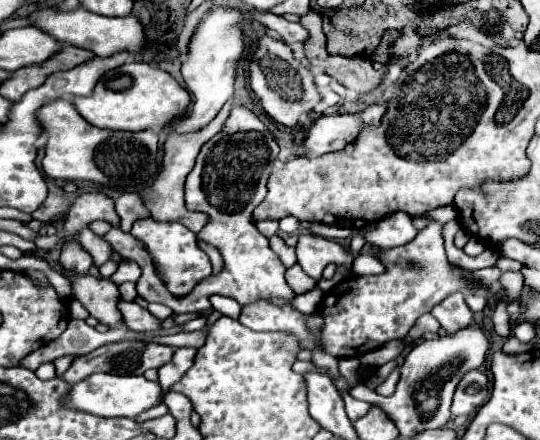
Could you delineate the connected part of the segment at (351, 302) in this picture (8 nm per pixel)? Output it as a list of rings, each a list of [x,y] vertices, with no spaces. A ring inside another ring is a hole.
[[[430,222],[426,228],[422,228],[422,230],[418,232],[418,236],[416,236],[412,242],[409,242],[404,246],[398,246],[396,248],[390,249],[377,248],[376,256],[380,258],[380,262],[382,262],[382,264],[386,264],[386,274],[358,276],[358,278],[354,276],[354,278],[350,278],[350,280],[344,280],[344,282],[340,282],[338,286],[334,286],[334,288],[332,288],[332,290],[330,290],[330,292],[325,295],[325,298],[321,303],[322,306],[317,310],[324,317],[324,328],[322,328],[322,346],[324,346],[324,350],[326,350],[328,354],[332,354],[334,358],[356,358],[356,356],[362,356],[362,354],[366,354],[366,352],[370,352],[370,350],[374,350],[374,348],[380,348],[382,344],[386,344],[386,342],[390,342],[390,340],[398,340],[398,338],[404,338],[404,336],[408,334],[408,330],[414,326],[416,318],[418,318],[418,316],[422,316],[422,314],[426,314],[426,312],[430,312],[432,304],[438,304],[440,300],[444,300],[444,296],[448,296],[448,294],[452,294],[452,292],[476,293],[480,287],[489,288],[498,282],[500,278],[500,270],[496,267],[484,268],[477,271],[468,272],[466,273],[466,276],[462,276],[462,274],[454,272],[451,266],[448,266],[448,260],[446,260],[442,228],[444,228],[444,226],[442,226],[442,224],[438,224],[438,222]],[[406,264],[416,264],[416,268],[412,270],[412,268],[408,268]]]

